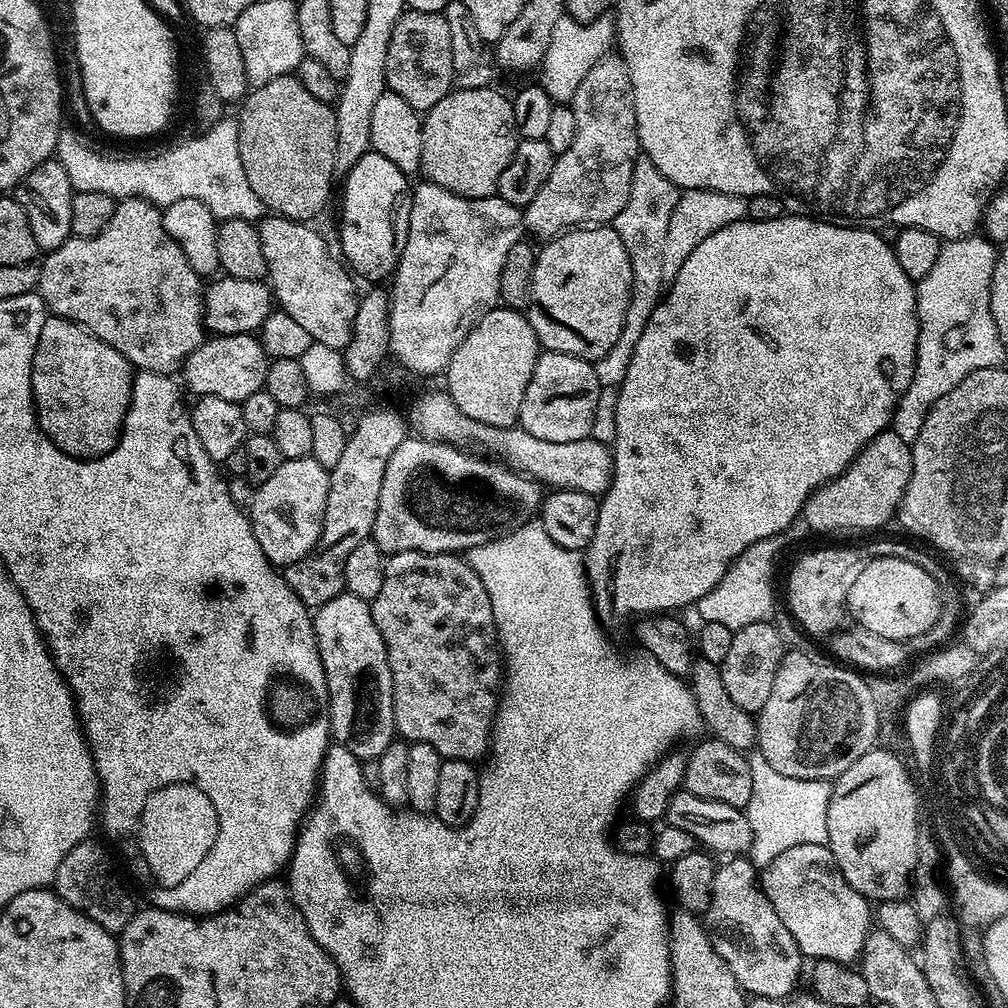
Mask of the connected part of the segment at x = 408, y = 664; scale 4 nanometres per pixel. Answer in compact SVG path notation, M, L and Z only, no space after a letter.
M418 550L394 552L384 561L382 590L378 590L378 598L374 598L370 603L374 626L378 626L378 634L382 634L382 642L386 646L388 655L388 665L392 671L392 705L394 706L397 733L405 741L434 746L434 750L438 750L440 757L446 760L483 761L490 748L492 720L496 717L496 709L500 703L506 669L500 645L496 639L496 623L494 622L494 610L490 606L490 594L486 594L486 586L482 586L482 578L478 578L478 574L474 574L467 559L460 554L419 552Z

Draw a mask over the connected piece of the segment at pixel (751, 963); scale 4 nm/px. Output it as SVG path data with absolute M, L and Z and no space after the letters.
M728 858L723 862L714 874L712 901L702 916L718 958L726 962L730 974L749 997L793 995L800 980L802 957L794 938L790 938L790 930L782 926L782 918L778 918L760 889L757 867L748 858Z

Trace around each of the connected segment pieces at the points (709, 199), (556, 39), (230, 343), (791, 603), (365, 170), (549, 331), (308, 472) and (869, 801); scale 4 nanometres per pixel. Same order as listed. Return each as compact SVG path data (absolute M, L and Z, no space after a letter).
M690 188L681 191L678 206L674 206L674 214L670 214L670 226L666 229L666 247L662 249L662 278L665 285L672 284L682 270L682 262L690 258L690 254L710 234L718 234L722 226L730 226L734 222L745 219L748 214L748 201L745 197L734 194L722 194L718 190Z
M605 14L594 18L590 24L578 22L574 17L564 15L558 18L554 26L554 35L550 37L550 46L544 55L544 63L538 69L539 83L550 94L554 102L571 102L578 86L582 86L582 78L590 74L590 70L613 47L616 39L615 15Z
M255 335L217 336L205 339L204 343L186 358L182 369L183 383L188 383L187 391L193 392L193 397L213 396L226 398L226 402L239 404L250 398L250 394L261 391L266 382L270 357L264 353L259 339Z
M876 540L873 544L864 544L861 548L816 548L813 552L804 552L792 564L788 572L788 608L792 616L812 636L831 637L845 627L848 612L848 591L854 586L854 578L858 578L867 564L877 556L893 556L906 562L914 562L927 568L928 573L940 585L942 607L940 609L939 628L957 626L961 623L964 604L960 601L961 585L949 569L944 569L931 551L917 546L915 543L903 544L900 540Z
M371 150L362 158L358 158L356 165L349 170L347 176L343 177L344 193L340 196L340 248L344 251L343 259L347 267L357 277L365 276L366 279L372 280L368 282L384 282L395 273L398 262L402 258L402 250L406 246L406 234L409 231L408 219L412 202L408 180L406 173L398 170L394 162L382 158L382 154Z
M577 226L553 236L537 251L530 290L532 302L526 309L526 315L536 339L540 341L541 349L594 362L602 358L602 354L606 354L606 350L610 350L614 342L618 342L631 289L630 254L626 254L622 238L618 238L611 226Z
M313 457L283 460L266 482L255 489L250 519L254 538L262 546L262 554L271 564L287 566L301 560L318 542L322 534L322 518L326 514L326 494L330 490L329 469Z
M873 746L869 752L862 754L854 766L850 766L832 783L829 810L826 812L826 827L829 831L827 846L834 854L834 862L838 870L842 870L842 878L858 894L868 897L869 901L903 900L909 895L910 881L916 871L916 851L918 850L915 838L915 821L919 814L913 811L911 788L905 777L909 769L892 752L887 752L881 746Z

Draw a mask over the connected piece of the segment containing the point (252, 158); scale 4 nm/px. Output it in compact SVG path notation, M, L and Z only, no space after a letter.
M289 74L274 78L265 84L255 85L244 97L239 108L240 116L238 115L236 120L238 126L238 154L242 154L242 170L246 170L246 178L250 181L250 187L254 190L254 194L258 194L258 198L262 198L264 207L269 213L285 216L287 220L315 221L315 216L328 204L328 195L332 192L332 180L334 181L336 176L336 113L333 105L318 102L318 98L311 96L307 92L306 86L302 86L302 82L297 80L295 75Z

